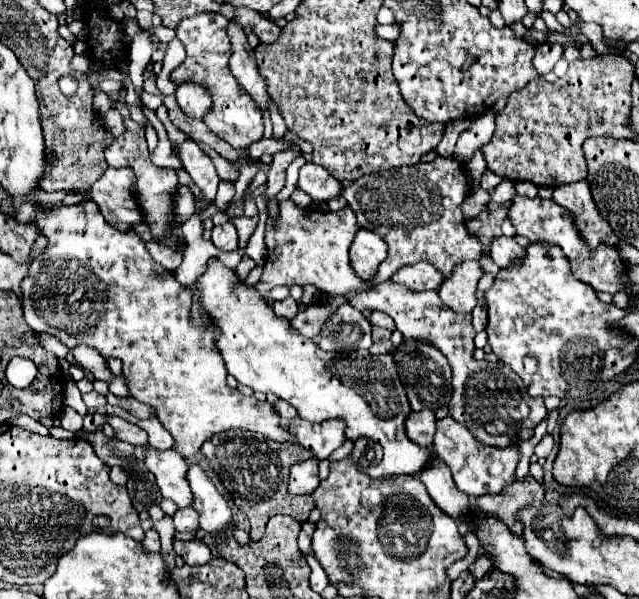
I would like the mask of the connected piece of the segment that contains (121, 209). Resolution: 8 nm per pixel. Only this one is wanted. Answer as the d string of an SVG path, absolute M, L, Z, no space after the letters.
M109 167L95 183L93 189L87 193L77 193L83 199L95 201L105 221L109 221L119 231L131 231L135 225L145 223L145 217L141 213L141 205L137 197L133 195L133 169L113 169Z

